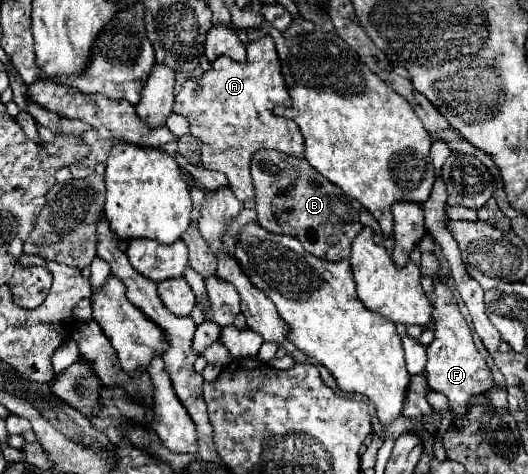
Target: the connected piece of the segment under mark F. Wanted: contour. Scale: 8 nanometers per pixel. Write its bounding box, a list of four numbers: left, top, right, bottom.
[425,277,493,417]

